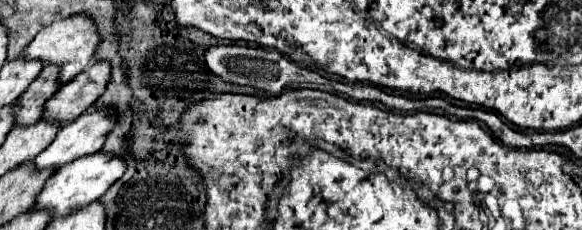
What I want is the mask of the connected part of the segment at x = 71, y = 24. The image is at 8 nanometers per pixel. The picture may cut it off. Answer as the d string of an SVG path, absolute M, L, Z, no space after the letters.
M70 16L66 20L60 20L60 22L54 22L46 28L42 28L36 38L26 46L24 50L24 56L26 60L42 60L44 66L48 64L54 64L58 66L58 84L66 84L70 82L76 74L80 74L82 70L88 68L92 56L94 56L94 50L96 50L96 44L98 44L98 34L96 34L96 28L94 24L90 22L90 18L86 16Z

